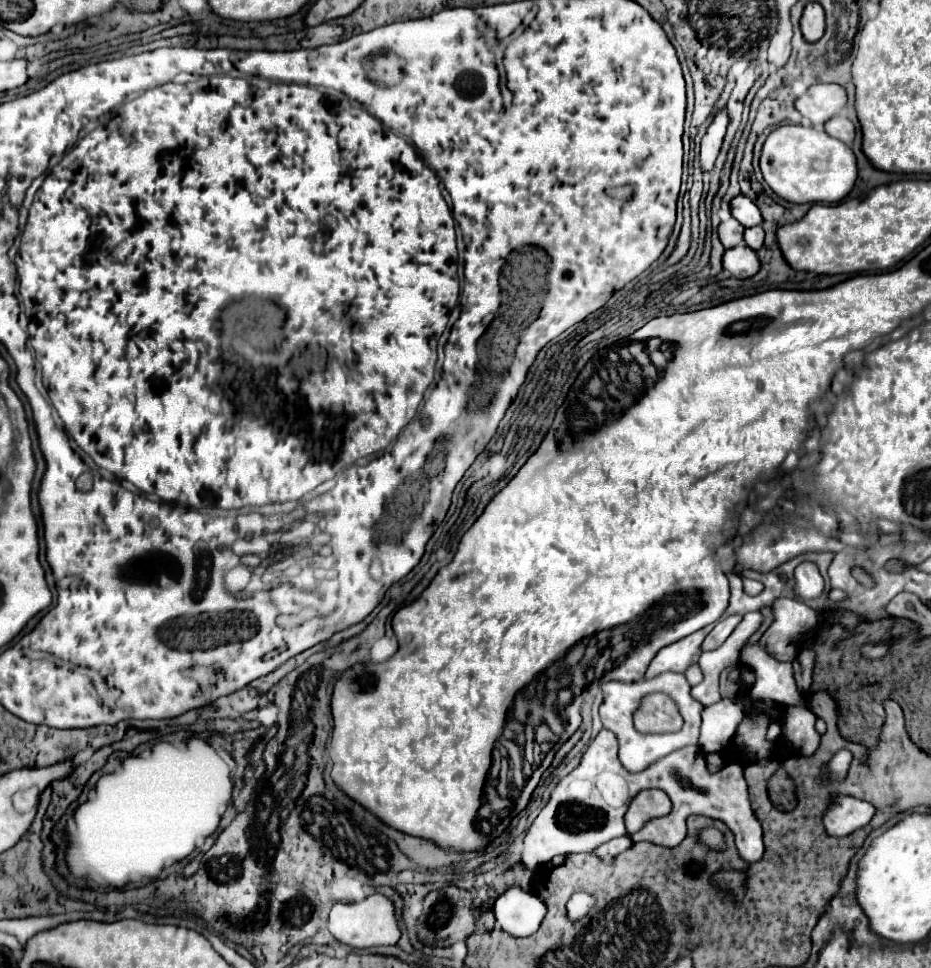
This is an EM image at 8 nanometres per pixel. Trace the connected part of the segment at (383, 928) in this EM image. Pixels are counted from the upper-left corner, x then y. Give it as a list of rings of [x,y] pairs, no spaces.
[[[373,894],[373,896],[367,896],[361,902],[351,902],[351,904],[337,902],[331,908],[329,930],[339,942],[349,944],[353,948],[371,948],[371,946],[397,944],[399,938],[401,938],[401,928],[399,928],[397,914],[395,914],[395,904],[383,894]]]

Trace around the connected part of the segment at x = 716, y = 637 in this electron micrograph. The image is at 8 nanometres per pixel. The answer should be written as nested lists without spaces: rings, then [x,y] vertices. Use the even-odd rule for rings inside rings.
[[[729,616],[729,618],[721,620],[721,622],[713,628],[713,632],[705,638],[703,650],[715,650],[715,648],[719,648],[719,646],[731,636],[731,632],[735,630],[735,626],[737,626],[739,622],[741,622],[741,616]]]

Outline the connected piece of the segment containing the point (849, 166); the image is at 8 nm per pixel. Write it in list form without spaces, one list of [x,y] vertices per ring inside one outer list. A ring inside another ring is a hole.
[[[779,126],[775,128],[761,152],[759,160],[763,180],[771,186],[771,190],[795,204],[815,204],[815,202],[839,202],[843,200],[857,178],[857,162],[853,150],[827,136],[823,130],[815,130],[811,126]]]

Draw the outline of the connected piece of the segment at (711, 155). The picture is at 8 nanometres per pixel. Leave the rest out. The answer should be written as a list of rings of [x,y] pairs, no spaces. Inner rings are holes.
[[[719,110],[715,114],[715,118],[713,118],[713,122],[709,124],[707,132],[705,132],[705,136],[707,136],[707,172],[713,170],[713,164],[717,160],[717,154],[719,154],[727,124],[729,124],[729,116],[725,114],[725,110]]]

